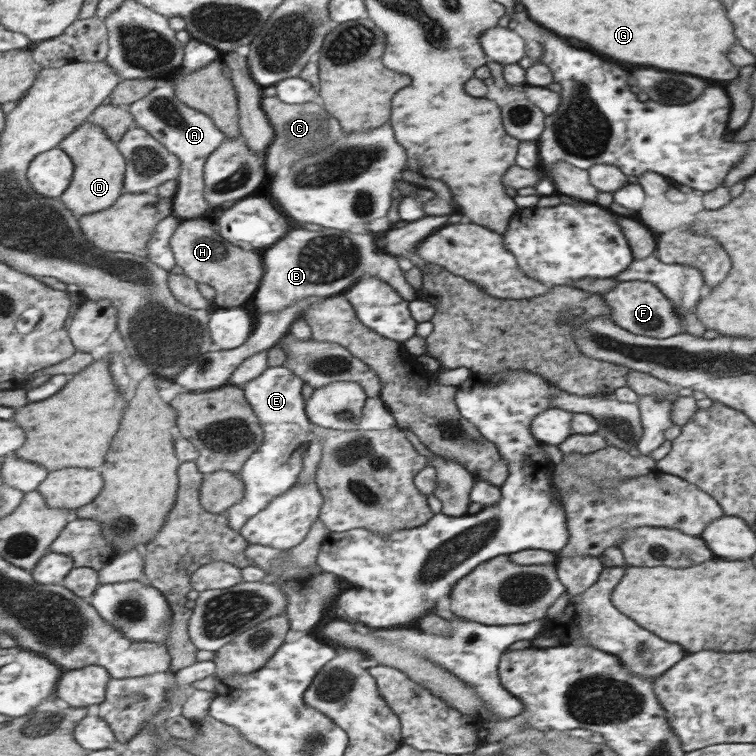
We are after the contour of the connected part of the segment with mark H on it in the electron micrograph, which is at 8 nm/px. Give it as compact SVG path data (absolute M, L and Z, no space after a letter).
M198 218L198 220L182 220L171 243L177 264L185 268L186 274L195 279L197 283L208 283L216 288L218 296L214 302L218 302L224 308L242 306L244 302L252 302L252 298L256 298L256 290L259 290L258 286L262 284L264 250L240 250L240 246L232 246L232 242L224 242L224 238L224 234L220 232L220 226L216 226L212 218Z

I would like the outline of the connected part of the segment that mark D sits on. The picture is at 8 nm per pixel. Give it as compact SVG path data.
M87 121L61 147L71 154L76 164L75 180L62 197L77 217L111 209L127 192L128 160L120 150L119 143L111 138L103 126Z

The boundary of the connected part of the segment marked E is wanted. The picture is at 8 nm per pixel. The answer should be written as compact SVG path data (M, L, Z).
M282 365L268 367L258 378L244 385L247 401L255 409L262 424L264 440L244 465L244 502L236 504L226 514L230 528L242 531L244 525L258 512L266 509L281 494L297 484L299 472L303 467L303 456L307 446L313 441L314 425L306 420L304 398L302 398L302 380L294 371L282 368Z

